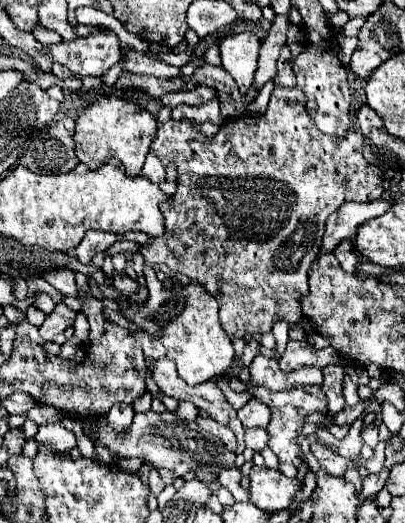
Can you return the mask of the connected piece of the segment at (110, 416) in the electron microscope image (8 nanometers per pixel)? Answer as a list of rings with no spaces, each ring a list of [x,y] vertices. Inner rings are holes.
[[[115,403],[115,407],[111,407],[111,411],[107,413],[107,425],[113,429],[113,431],[129,431],[131,427],[131,421],[133,421],[133,407],[131,405],[123,405],[123,403]]]

